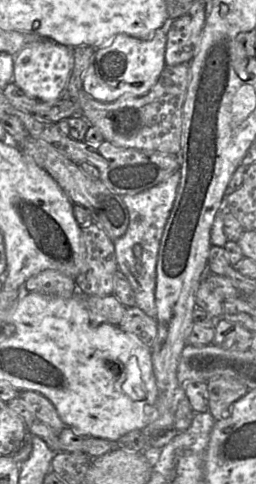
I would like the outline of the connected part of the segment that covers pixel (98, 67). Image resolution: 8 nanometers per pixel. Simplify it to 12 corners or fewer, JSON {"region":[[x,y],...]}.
{"region":[[168,20],[150,39],[95,48],[83,90],[102,103],[148,93],[166,67]]}

